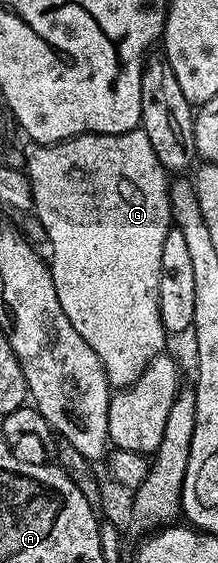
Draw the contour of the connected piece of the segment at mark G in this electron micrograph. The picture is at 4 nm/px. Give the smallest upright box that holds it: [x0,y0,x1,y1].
[25,130,172,390]

